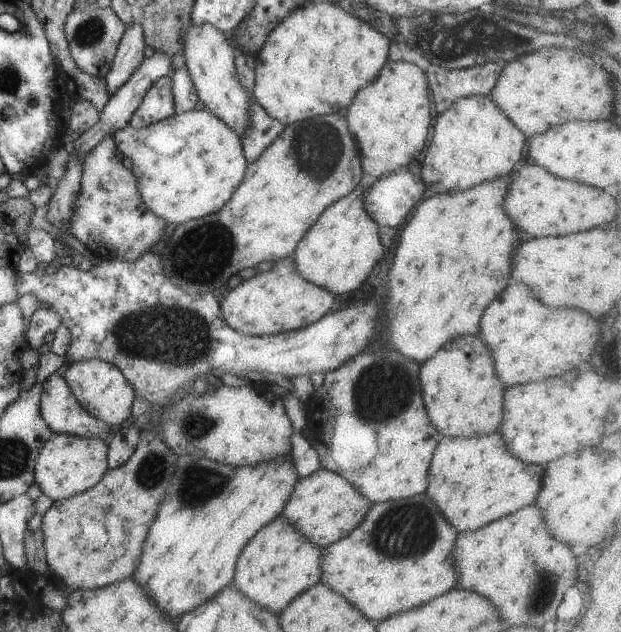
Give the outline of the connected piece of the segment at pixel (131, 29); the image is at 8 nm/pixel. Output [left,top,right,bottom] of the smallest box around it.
[103,17,145,94]

